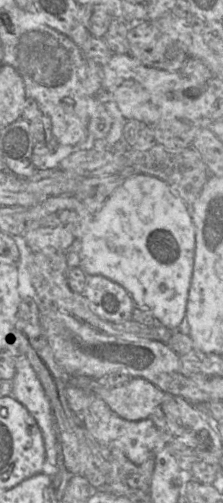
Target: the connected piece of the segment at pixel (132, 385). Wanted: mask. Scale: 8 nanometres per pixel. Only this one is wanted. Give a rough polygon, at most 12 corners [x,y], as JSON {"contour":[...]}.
{"contour":[[141,377],[98,396],[129,421],[148,419],[164,395]]}

